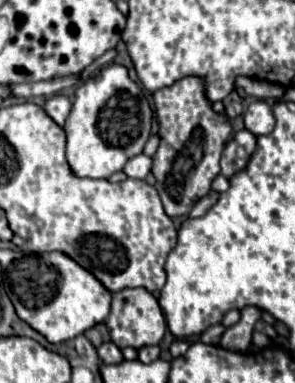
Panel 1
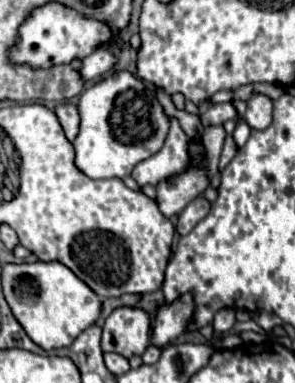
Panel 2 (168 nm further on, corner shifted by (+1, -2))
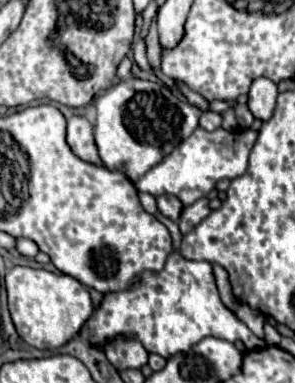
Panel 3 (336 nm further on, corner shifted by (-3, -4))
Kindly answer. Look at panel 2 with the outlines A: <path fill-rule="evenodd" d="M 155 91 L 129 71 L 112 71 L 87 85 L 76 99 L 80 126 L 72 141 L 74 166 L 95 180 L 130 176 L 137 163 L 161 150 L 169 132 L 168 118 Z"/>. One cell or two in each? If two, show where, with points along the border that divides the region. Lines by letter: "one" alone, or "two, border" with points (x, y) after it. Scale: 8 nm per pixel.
A: one

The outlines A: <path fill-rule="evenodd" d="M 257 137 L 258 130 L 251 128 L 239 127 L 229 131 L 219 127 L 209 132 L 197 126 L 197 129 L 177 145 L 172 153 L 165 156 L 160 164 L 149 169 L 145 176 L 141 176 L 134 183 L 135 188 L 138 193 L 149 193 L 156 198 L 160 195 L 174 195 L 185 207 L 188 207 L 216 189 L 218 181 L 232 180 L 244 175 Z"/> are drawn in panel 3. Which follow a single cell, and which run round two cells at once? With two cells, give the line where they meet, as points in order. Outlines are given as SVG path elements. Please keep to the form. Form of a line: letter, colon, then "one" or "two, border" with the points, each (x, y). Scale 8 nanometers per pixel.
A: one

